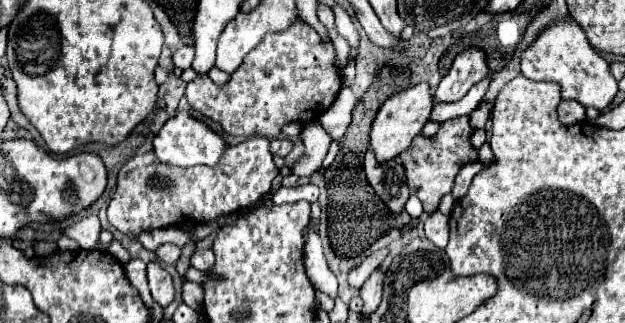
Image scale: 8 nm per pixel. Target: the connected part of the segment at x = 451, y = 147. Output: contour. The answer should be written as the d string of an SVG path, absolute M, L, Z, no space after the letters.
M456 117L456 119L444 121L434 137L416 135L412 145L404 153L400 153L410 195L416 195L422 201L422 207L426 213L436 211L442 195L452 191L452 181L460 171L460 165L476 157L476 149L470 143L470 135L472 135L472 127L468 125L468 117Z

